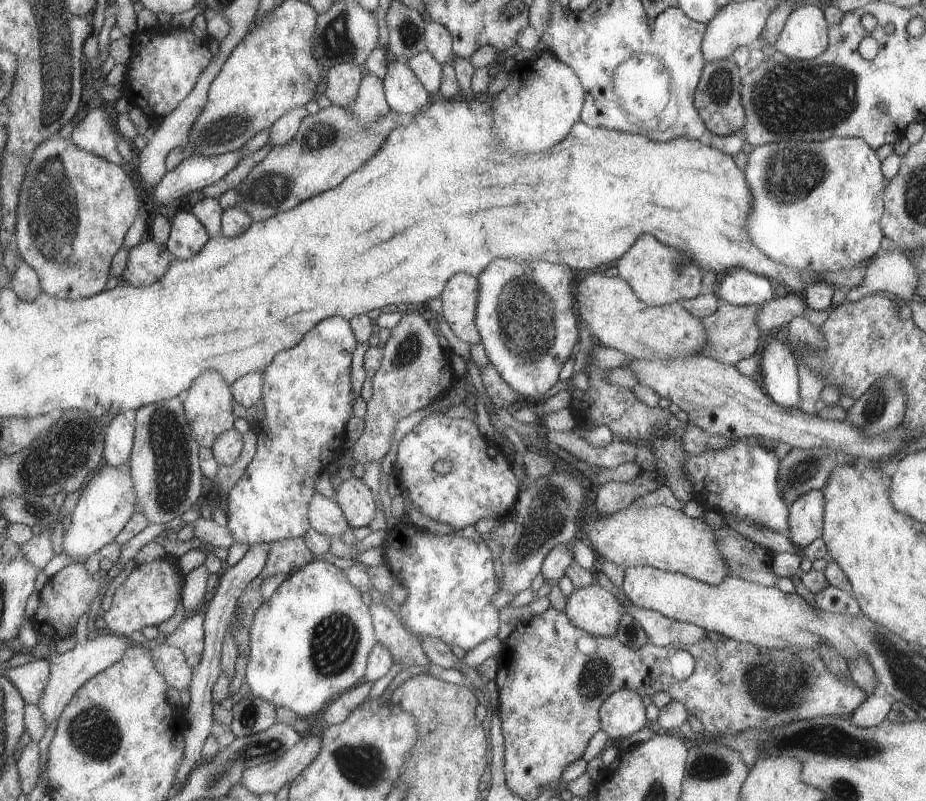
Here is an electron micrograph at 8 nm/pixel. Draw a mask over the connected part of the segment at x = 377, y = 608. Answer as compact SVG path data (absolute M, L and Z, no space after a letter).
M372 604L371 614L377 643L385 645L390 650L392 664L404 664L406 668L414 665L430 663L419 645L419 638L403 628L401 620L387 605Z

